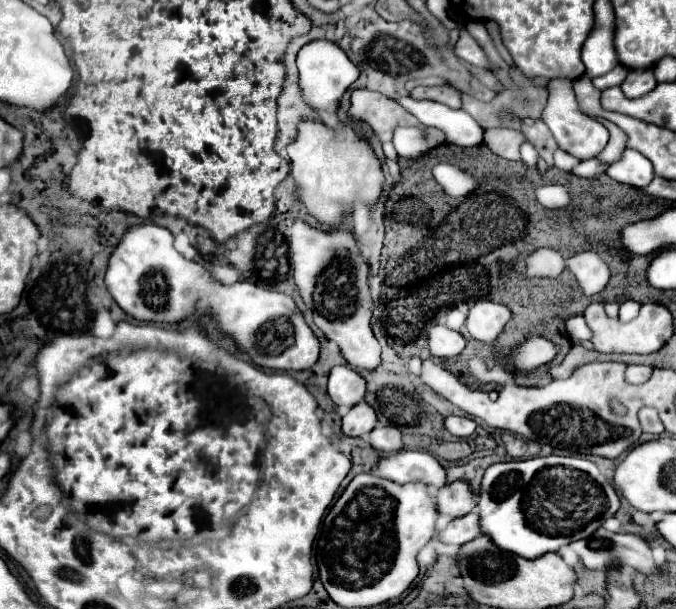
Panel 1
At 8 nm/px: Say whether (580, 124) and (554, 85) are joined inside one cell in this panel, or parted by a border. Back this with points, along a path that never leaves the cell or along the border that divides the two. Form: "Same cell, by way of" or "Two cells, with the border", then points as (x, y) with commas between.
Same cell, by way of (572, 116)

